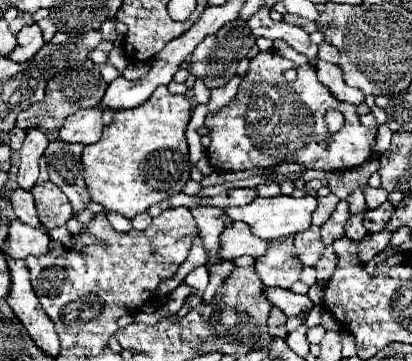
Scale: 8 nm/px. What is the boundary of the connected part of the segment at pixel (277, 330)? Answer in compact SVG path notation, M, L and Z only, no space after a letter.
M274 308L274 310L270 312L270 318L268 318L268 330L270 330L270 334L272 334L272 336L278 336L278 338L282 338L286 341L287 335L284 324L286 324L284 312L282 312L280 308Z

